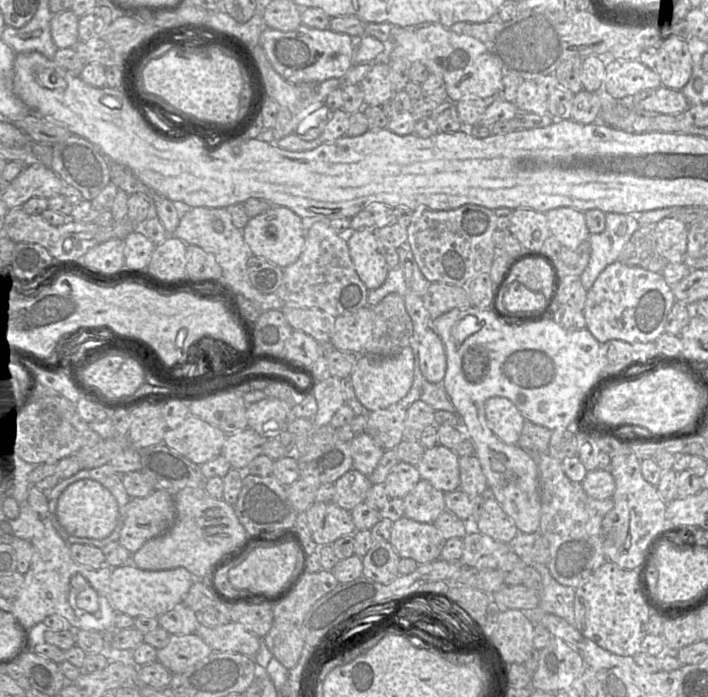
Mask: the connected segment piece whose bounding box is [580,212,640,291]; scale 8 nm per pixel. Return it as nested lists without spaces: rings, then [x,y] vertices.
[[[605,213],[605,228],[599,234],[590,234],[588,242],[591,255],[588,265],[580,275],[583,287],[588,291],[599,274],[619,255],[633,233],[640,227],[634,215]]]

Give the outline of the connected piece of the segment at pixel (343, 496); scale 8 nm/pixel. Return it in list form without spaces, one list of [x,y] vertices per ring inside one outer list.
[[[352,468],[334,483],[332,502],[339,508],[350,512],[365,501],[371,485],[368,476]]]

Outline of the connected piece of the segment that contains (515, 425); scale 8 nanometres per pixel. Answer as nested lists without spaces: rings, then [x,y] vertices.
[[[490,397],[484,408],[487,424],[494,434],[504,443],[516,445],[525,419],[515,404],[505,397]]]

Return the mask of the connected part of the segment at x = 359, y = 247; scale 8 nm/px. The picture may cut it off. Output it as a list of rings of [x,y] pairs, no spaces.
[[[372,229],[352,231],[345,239],[359,278],[369,290],[379,288],[389,272],[386,248]]]

